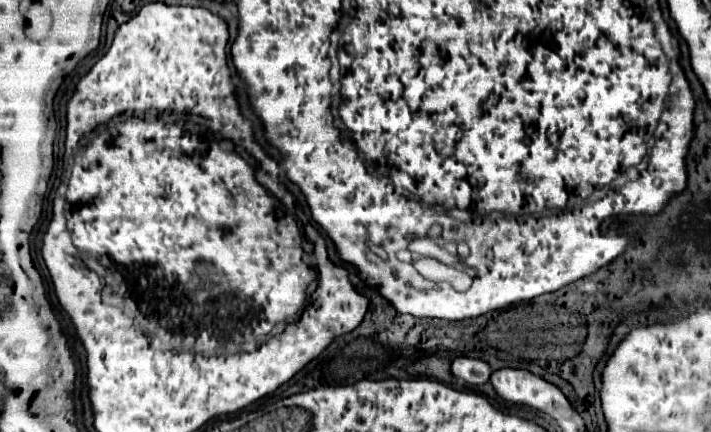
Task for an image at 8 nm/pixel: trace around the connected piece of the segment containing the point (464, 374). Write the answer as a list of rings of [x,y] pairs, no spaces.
[[[457,358],[451,370],[457,378],[463,378],[467,384],[473,384],[473,386],[485,384],[491,376],[489,364],[485,364],[483,360],[471,360],[471,358]]]

